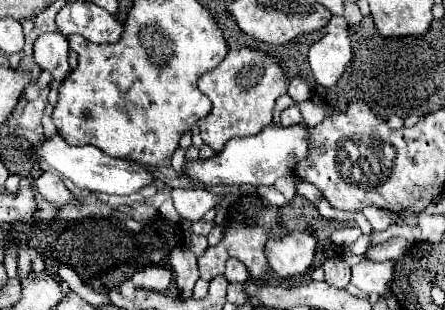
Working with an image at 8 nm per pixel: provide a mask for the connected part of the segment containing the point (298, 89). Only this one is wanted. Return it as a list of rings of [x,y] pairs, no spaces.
[[[301,77],[291,79],[291,83],[289,83],[289,91],[287,91],[287,93],[293,97],[295,103],[303,103],[303,101],[307,101],[307,99],[311,97],[311,89],[307,87],[307,83],[305,83]]]

